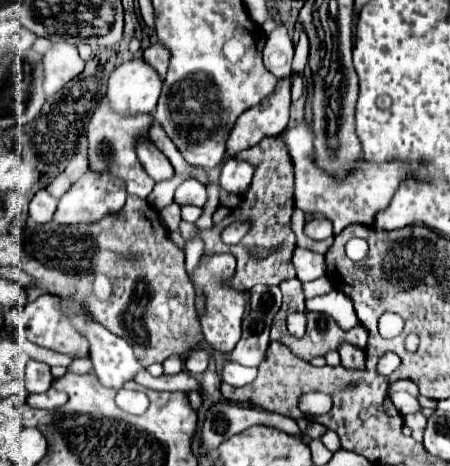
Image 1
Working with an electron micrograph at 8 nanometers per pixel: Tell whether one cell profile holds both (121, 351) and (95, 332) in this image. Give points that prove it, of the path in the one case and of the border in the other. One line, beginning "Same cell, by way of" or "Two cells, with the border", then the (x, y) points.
Same cell, by way of (114, 350)

